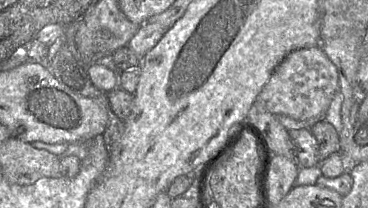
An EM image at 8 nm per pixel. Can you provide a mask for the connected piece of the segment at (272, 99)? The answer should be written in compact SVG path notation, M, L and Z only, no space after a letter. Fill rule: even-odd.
M312 46L291 52L275 69L258 100L276 116L287 116L304 123L324 118L330 103L340 90L339 72L322 46Z

